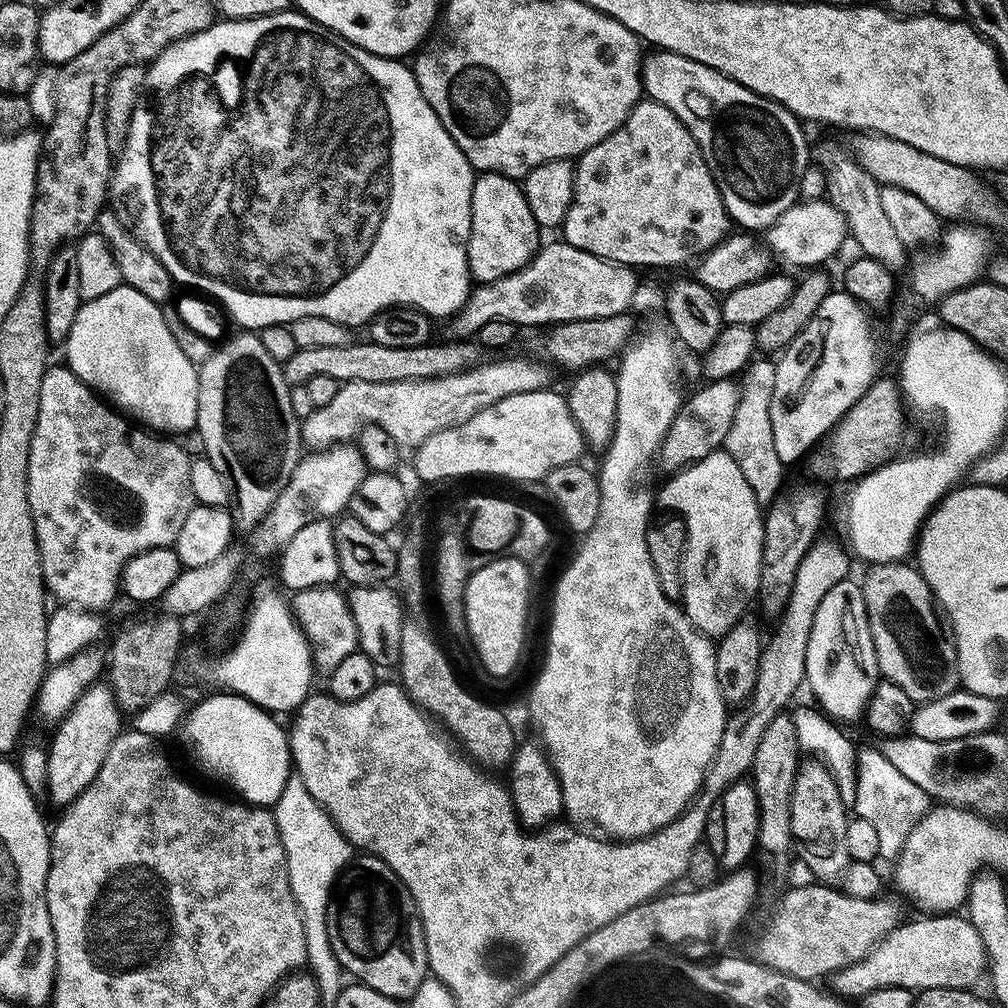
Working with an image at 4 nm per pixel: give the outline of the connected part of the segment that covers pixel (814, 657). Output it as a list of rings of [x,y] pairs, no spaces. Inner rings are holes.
[[[852,583],[834,586],[834,590],[829,590],[826,598],[818,602],[818,614],[814,614],[814,626],[806,646],[806,688],[816,695],[815,703],[829,717],[840,722],[865,715],[868,700],[881,679],[868,625],[864,590],[859,583]]]

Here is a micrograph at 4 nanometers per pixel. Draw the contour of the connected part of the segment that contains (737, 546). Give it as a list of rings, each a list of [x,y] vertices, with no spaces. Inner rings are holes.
[[[717,450],[706,458],[702,458],[698,462],[689,464],[687,468],[680,469],[675,473],[674,479],[668,478],[668,481],[664,484],[664,489],[661,490],[660,496],[658,492],[658,504],[667,510],[669,513],[675,514],[685,522],[685,530],[687,532],[687,544],[684,550],[684,594],[682,597],[682,607],[684,615],[688,617],[689,622],[694,625],[697,630],[702,633],[703,636],[709,638],[719,638],[726,635],[739,620],[745,619],[746,613],[744,612],[748,608],[748,603],[757,599],[760,591],[760,563],[762,562],[762,550],[764,549],[764,512],[762,511],[762,505],[758,502],[758,498],[754,494],[754,490],[750,490],[750,482],[746,482],[746,474],[742,474],[742,470],[738,466],[738,462],[735,458],[728,453],[727,450]],[[677,480],[680,484],[728,484],[728,500],[724,496],[684,496],[684,488],[680,484],[675,484]]]

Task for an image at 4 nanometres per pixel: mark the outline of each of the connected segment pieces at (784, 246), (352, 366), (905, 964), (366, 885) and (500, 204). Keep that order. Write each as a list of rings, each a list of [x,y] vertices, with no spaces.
[[[827,199],[808,200],[805,204],[793,203],[781,216],[775,217],[772,229],[769,227],[767,247],[778,257],[790,264],[797,264],[800,270],[809,266],[820,266],[823,260],[828,260],[844,244],[844,238],[849,235],[844,216],[828,202]]]
[[[349,342],[342,346],[314,346],[310,350],[297,348],[296,352],[283,362],[282,367],[289,386],[302,386],[310,382],[310,378],[318,378],[318,374],[323,374],[326,378],[334,378],[341,384],[421,380],[460,372],[477,363],[478,348],[475,343],[456,343],[460,344],[429,342],[418,346],[382,346],[371,342],[365,342],[365,344]]]
[[[928,914],[923,918],[916,918],[920,920],[912,920],[909,924],[901,923],[893,932],[889,932],[871,952],[868,953],[866,958],[862,958],[858,962],[853,964],[847,964],[842,970],[832,973],[830,977],[830,983],[832,983],[831,991],[835,995],[841,998],[849,998],[848,996],[857,996],[857,998],[863,998],[869,996],[874,990],[879,988],[910,988],[913,990],[919,990],[922,988],[967,988],[973,987],[972,983],[979,978],[980,975],[985,975],[986,972],[986,949],[982,938],[978,934],[976,927],[972,925],[972,921],[965,918],[960,914]]]
[[[371,854],[357,855],[339,877],[338,887],[328,901],[328,937],[334,958],[338,958],[341,969],[347,975],[349,972],[359,983],[378,990],[378,994],[386,994],[392,1000],[410,1001],[419,986],[430,976],[424,927],[416,903],[398,874],[394,874],[386,862]]]
[[[486,172],[473,179],[468,239],[468,270],[473,281],[489,284],[525,268],[541,247],[540,235],[534,214],[530,214],[530,206],[526,206],[524,189],[513,177]]]

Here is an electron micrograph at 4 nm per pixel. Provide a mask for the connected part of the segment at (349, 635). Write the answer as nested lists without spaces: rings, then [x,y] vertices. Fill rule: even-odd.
[[[325,586],[323,588],[307,588],[301,592],[292,592],[290,596],[290,609],[292,611],[292,619],[296,621],[296,625],[300,627],[300,631],[303,632],[304,637],[308,640],[308,643],[312,650],[312,662],[317,669],[322,670],[321,673],[327,674],[334,670],[334,666],[338,666],[349,654],[354,654],[358,650],[358,626],[354,626],[354,614],[350,610],[348,605],[347,595],[342,591],[339,592],[339,587],[336,586]]]

